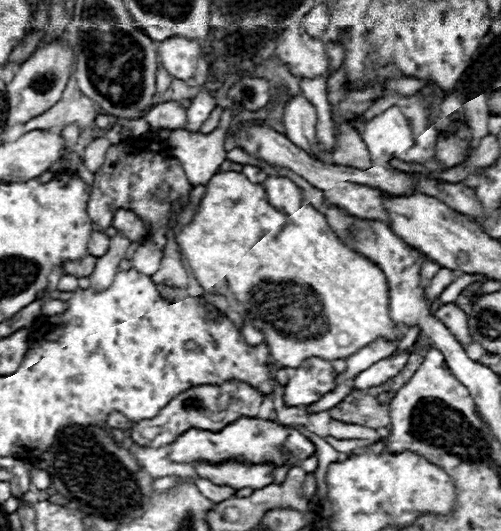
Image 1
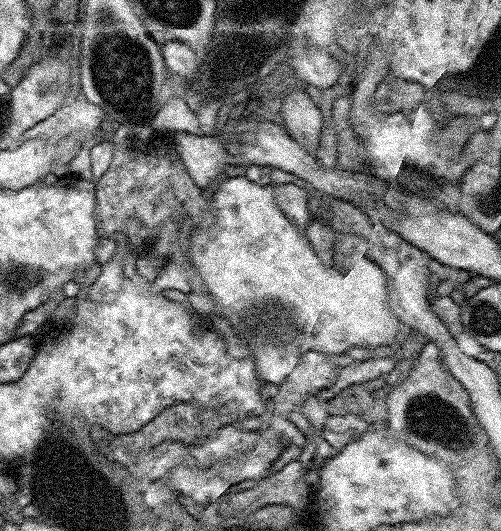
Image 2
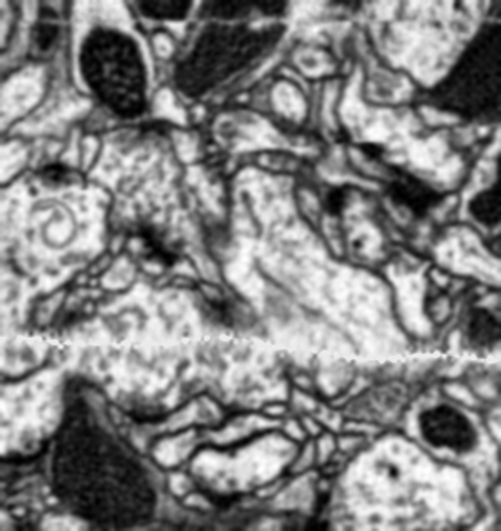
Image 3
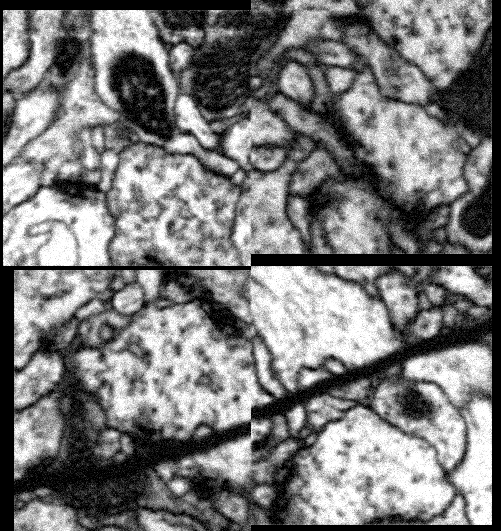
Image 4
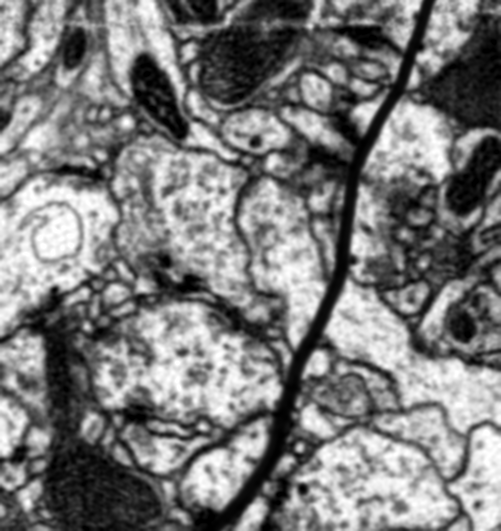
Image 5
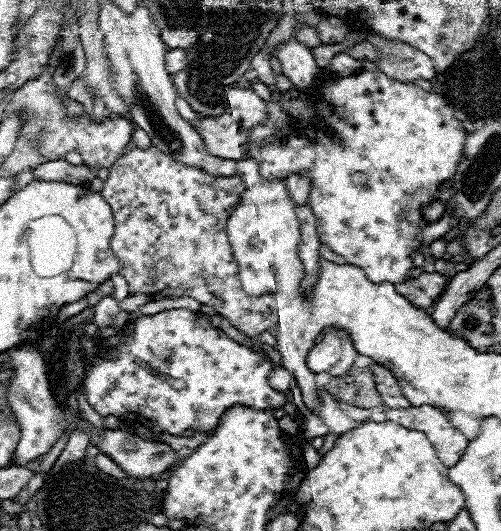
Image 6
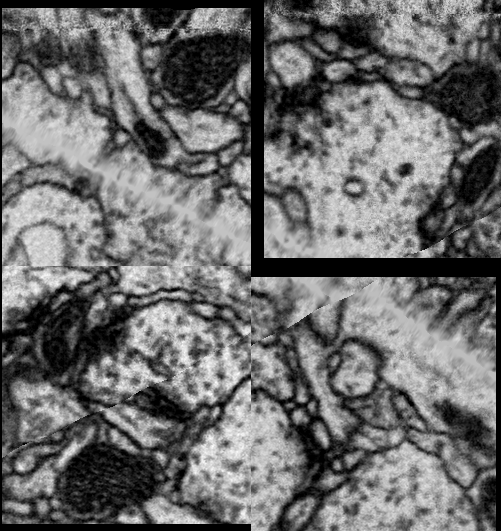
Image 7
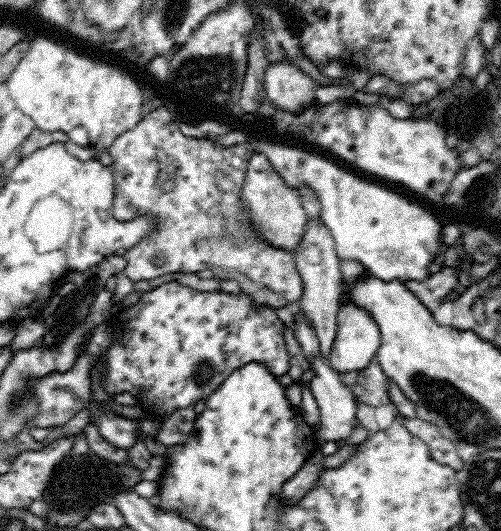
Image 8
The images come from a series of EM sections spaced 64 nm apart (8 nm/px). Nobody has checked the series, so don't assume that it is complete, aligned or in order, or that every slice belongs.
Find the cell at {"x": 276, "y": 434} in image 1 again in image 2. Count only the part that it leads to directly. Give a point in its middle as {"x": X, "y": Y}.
{"x": 229, "y": 445}

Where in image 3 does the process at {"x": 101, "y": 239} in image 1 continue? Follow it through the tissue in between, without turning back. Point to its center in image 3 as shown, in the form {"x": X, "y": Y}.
{"x": 118, "y": 242}

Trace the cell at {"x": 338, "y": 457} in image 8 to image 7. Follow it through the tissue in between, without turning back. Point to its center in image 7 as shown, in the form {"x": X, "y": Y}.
{"x": 329, "y": 481}

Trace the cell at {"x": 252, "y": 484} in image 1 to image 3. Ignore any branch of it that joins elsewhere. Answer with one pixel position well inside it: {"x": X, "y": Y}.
{"x": 237, "y": 470}

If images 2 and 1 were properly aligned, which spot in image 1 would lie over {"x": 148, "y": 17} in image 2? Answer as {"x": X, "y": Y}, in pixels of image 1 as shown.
{"x": 143, "y": 12}

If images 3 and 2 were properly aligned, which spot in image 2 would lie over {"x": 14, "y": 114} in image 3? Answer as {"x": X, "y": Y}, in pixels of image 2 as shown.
{"x": 25, "y": 123}

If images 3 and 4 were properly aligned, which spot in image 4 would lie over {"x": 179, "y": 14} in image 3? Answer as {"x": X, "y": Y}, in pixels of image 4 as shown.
{"x": 199, "y": 24}

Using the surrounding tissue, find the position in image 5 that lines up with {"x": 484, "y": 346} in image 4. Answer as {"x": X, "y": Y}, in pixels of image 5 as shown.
{"x": 488, "y": 370}

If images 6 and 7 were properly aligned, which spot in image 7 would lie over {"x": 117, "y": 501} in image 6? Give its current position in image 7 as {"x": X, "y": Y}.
{"x": 134, "y": 477}

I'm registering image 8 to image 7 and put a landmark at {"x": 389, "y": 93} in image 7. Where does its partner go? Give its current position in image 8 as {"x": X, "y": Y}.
{"x": 389, "y": 114}

